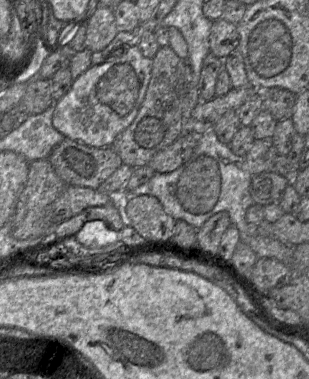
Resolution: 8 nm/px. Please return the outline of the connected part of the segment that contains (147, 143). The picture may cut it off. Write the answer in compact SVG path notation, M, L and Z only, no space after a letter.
M169 47L159 48L152 59L150 81L137 116L132 123L117 136L111 145L112 149L118 154L122 164L132 169L148 165L149 161L157 152L172 144L183 134L183 125L198 103L199 95L197 83L195 83L192 77L188 62L180 59Z

